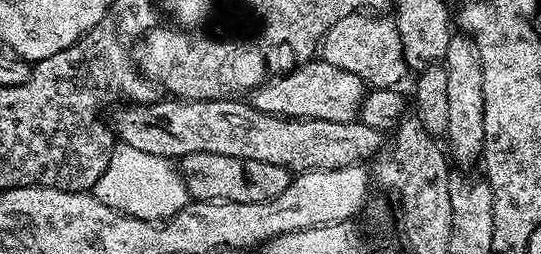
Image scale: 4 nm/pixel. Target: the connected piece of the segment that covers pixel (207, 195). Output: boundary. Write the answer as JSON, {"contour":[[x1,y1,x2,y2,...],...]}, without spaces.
{"contour":[[191,153,180,160,179,170,190,200,203,203,258,203,271,201,287,189,291,172,279,165,267,165,267,161,247,161,239,157,223,157,219,153]]}

